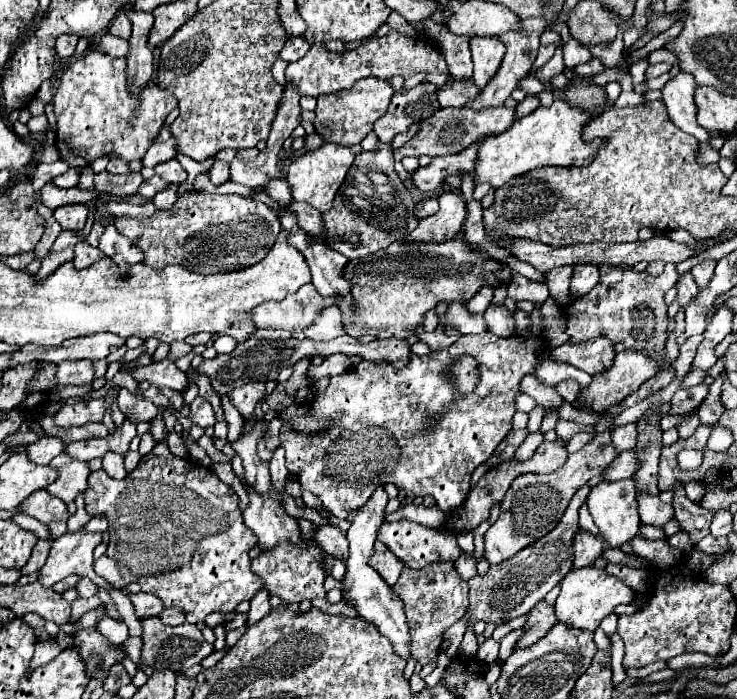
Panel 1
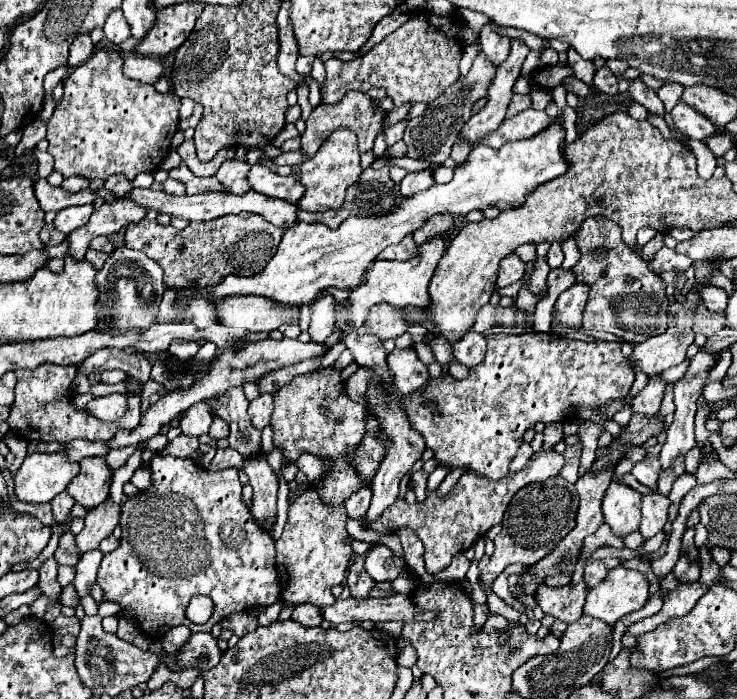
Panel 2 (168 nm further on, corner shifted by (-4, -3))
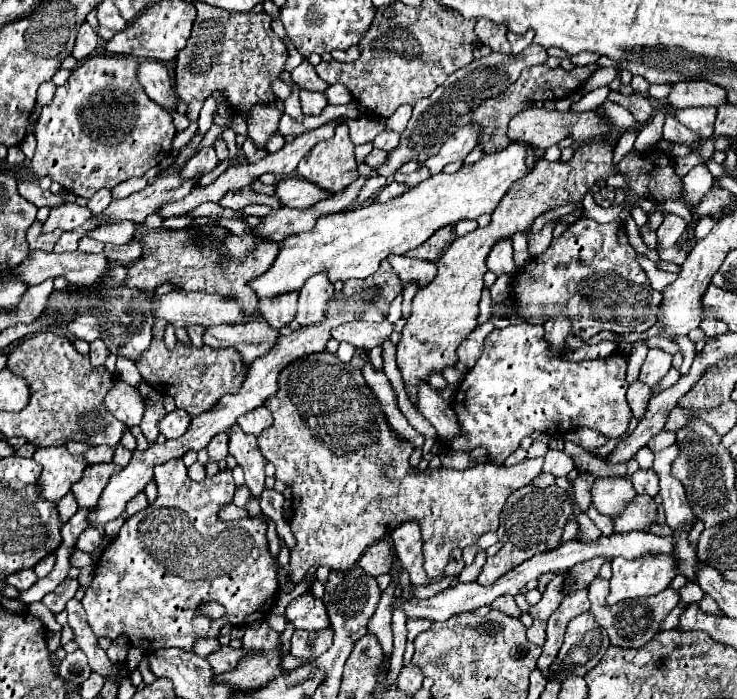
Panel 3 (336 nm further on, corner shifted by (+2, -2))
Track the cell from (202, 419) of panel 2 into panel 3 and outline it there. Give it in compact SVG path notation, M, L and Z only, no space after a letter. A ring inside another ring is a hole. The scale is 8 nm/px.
M175 409L175 411L167 413L167 415L161 419L159 429L161 429L161 433L163 433L167 439L177 439L177 437L181 437L181 435L187 431L189 423L191 423L189 413L183 411L183 409Z

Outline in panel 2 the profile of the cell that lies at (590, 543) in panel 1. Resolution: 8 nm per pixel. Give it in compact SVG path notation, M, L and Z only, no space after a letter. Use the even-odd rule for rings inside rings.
M601 560L595 562L595 564L587 564L585 566L585 582L587 582L589 588L599 584L605 576L607 576L607 568L605 568L605 564Z

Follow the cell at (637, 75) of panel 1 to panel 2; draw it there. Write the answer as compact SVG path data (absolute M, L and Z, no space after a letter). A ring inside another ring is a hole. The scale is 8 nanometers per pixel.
M677 138L677 140L683 142L685 146L689 146L693 150L699 176L705 178L705 180L711 178L717 168L717 162L715 162L715 156L713 156L713 152L709 150L707 144L705 142L699 142L699 140L681 140L681 138Z

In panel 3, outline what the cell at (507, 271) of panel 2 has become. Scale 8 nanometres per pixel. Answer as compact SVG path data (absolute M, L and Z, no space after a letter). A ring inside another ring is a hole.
M511 239L501 241L493 247L493 251L487 257L487 269L493 271L497 277L499 275L509 275L515 269L513 263L513 247L511 247Z

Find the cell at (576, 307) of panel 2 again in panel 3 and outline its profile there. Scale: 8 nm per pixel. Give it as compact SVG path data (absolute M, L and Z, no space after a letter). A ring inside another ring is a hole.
M559 313L557 317L547 319L547 323L543 327L545 327L545 339L551 345L551 355L557 355L563 349L563 345L565 345L565 337L571 331L571 319L569 319L569 315L565 315L565 313L561 315Z

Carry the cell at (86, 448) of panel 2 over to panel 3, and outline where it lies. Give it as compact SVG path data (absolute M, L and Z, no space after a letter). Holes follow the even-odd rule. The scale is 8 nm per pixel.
M99 445L99 447L91 447L89 451L83 453L85 461L87 463L109 463L113 459L113 447L105 447L105 445Z

